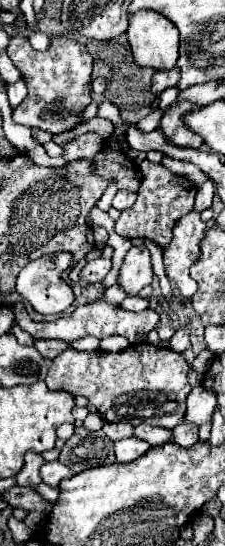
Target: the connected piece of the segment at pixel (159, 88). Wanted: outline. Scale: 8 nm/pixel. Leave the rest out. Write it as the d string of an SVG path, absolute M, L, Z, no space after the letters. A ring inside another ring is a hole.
M179 67L175 69L169 69L169 71L155 71L153 73L153 85L151 85L151 91L155 95L163 93L167 87L175 87L177 81L179 81Z

